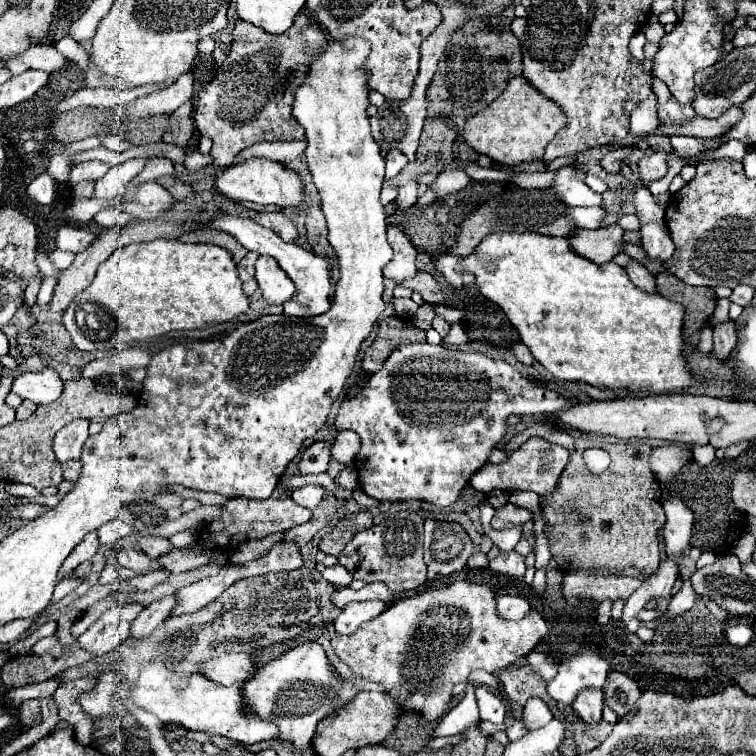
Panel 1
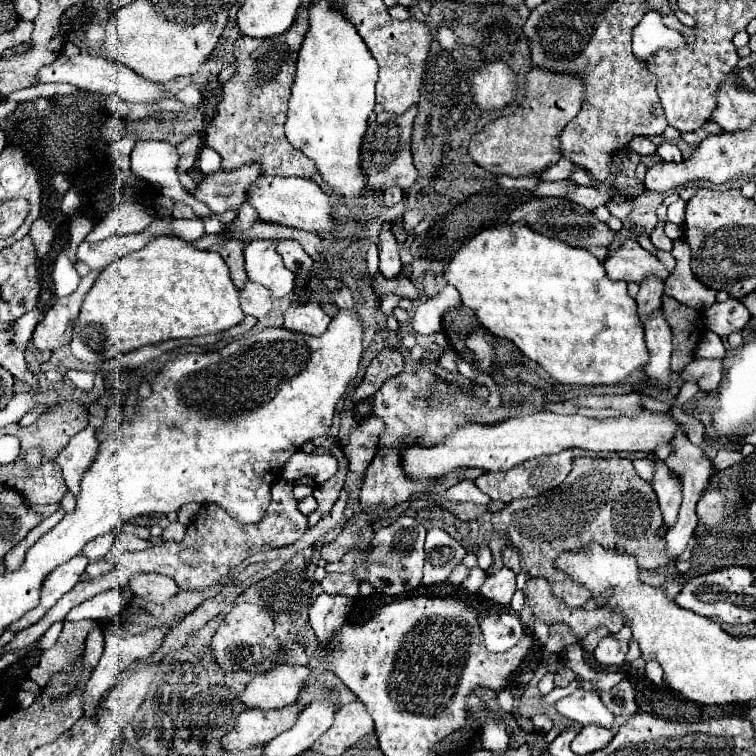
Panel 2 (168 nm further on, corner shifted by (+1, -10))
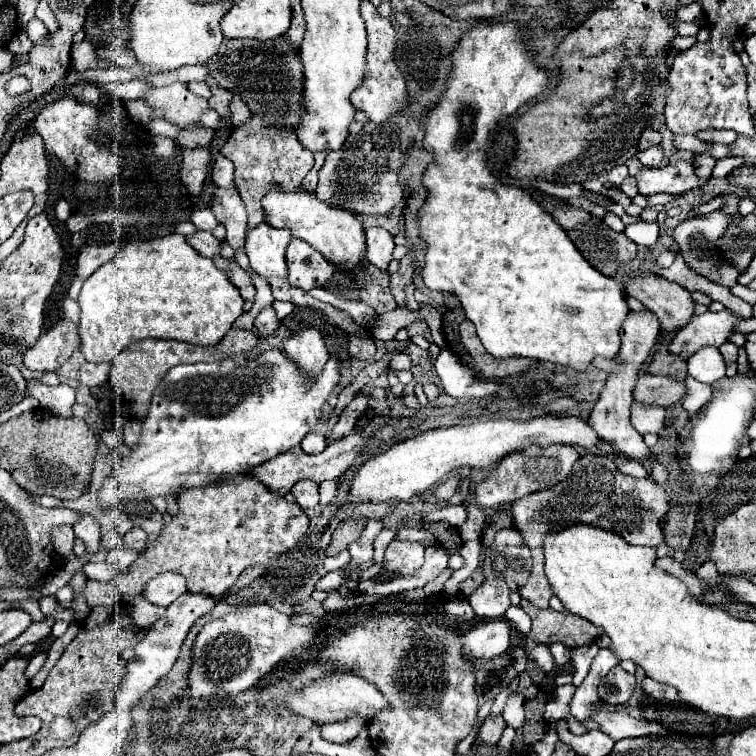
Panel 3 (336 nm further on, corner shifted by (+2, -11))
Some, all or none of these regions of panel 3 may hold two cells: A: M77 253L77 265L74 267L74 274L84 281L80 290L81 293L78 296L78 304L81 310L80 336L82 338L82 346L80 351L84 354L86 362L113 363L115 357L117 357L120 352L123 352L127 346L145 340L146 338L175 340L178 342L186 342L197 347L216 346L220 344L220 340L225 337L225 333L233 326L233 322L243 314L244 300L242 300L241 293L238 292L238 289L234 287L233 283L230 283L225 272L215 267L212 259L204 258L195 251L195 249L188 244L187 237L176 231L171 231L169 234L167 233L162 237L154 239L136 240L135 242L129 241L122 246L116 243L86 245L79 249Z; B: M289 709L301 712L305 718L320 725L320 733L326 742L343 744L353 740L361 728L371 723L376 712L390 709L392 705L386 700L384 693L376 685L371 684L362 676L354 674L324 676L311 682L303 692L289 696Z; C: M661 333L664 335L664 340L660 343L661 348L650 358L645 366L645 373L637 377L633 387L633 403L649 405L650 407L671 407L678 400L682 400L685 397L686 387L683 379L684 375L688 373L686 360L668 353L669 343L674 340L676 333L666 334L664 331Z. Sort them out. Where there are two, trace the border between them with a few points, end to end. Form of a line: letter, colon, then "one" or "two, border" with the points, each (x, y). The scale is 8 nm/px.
A: two, border (119, 246), (115, 253), (84, 281)
B: two, border (367, 723), (362, 718), (354, 715), (346, 719), (320, 725)
C: two, border (645, 373), (666, 375), (682, 380)

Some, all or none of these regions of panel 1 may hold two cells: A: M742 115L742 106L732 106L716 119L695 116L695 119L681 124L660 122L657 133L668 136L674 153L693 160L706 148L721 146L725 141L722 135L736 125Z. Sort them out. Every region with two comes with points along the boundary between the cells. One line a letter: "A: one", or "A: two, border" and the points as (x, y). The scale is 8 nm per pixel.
A: two, border (668, 136), (682, 134), (695, 136), (702, 140), (711, 140), (716, 137), (721, 138)

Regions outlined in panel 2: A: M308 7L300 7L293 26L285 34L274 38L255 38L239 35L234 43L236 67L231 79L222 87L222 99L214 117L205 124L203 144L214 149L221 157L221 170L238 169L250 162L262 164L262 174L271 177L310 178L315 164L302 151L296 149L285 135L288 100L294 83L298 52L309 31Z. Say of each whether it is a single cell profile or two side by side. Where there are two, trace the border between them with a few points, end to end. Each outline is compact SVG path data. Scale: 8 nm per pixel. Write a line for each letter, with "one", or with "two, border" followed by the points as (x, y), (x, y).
A: one

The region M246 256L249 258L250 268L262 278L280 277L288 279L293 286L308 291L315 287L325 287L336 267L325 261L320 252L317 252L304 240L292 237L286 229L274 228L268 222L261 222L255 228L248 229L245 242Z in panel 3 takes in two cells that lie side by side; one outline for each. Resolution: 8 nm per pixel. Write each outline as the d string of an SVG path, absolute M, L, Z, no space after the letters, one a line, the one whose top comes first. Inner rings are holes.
M261 222L248 229L245 251L250 268L262 278L288 275L285 253L292 240L292 233L286 229L274 228L268 222Z
M292 237L287 245L285 260L289 283L305 291L327 286L337 271L330 262L325 261L320 252L299 238Z

